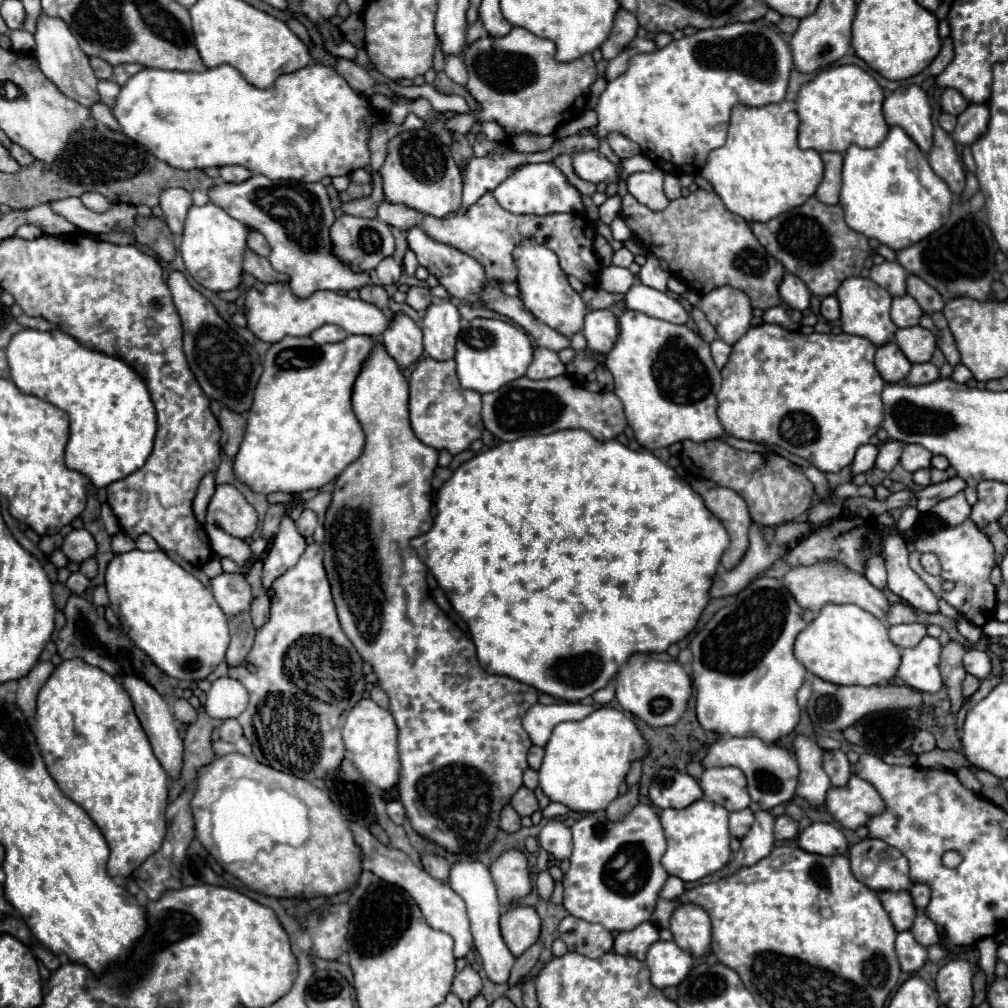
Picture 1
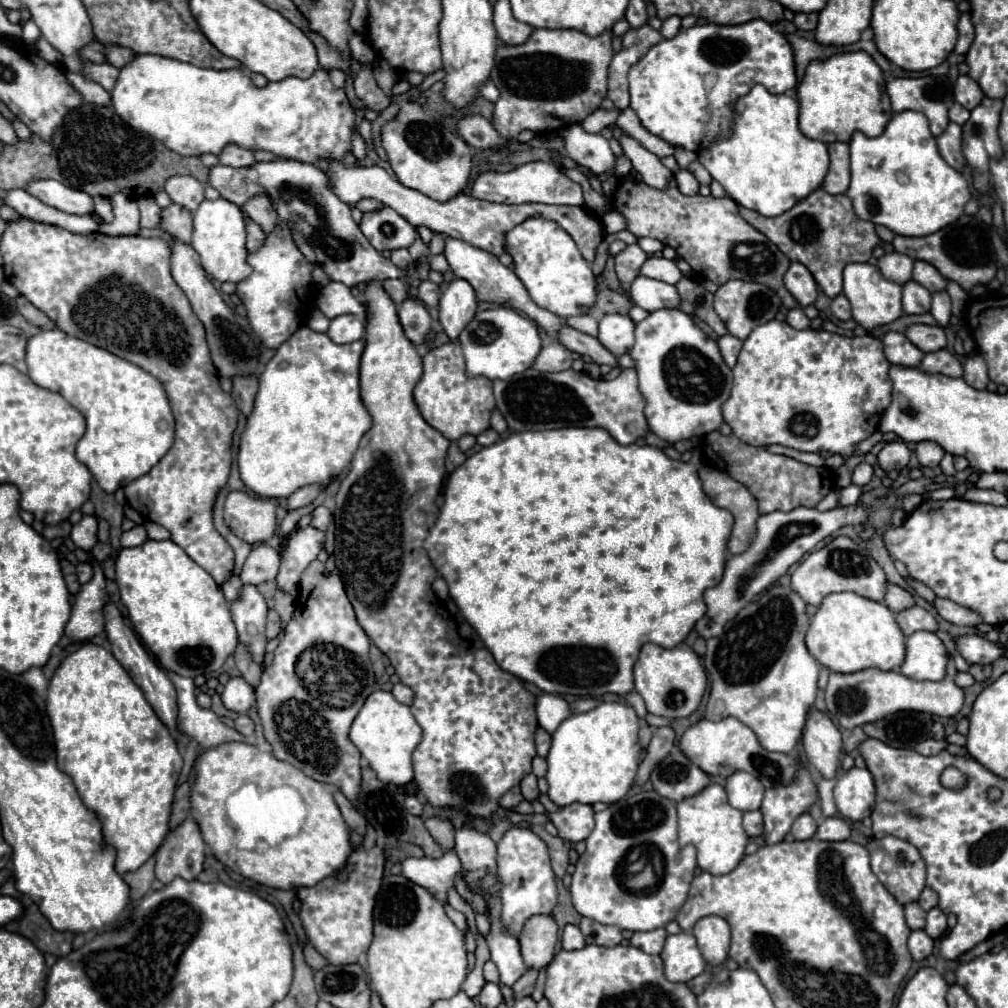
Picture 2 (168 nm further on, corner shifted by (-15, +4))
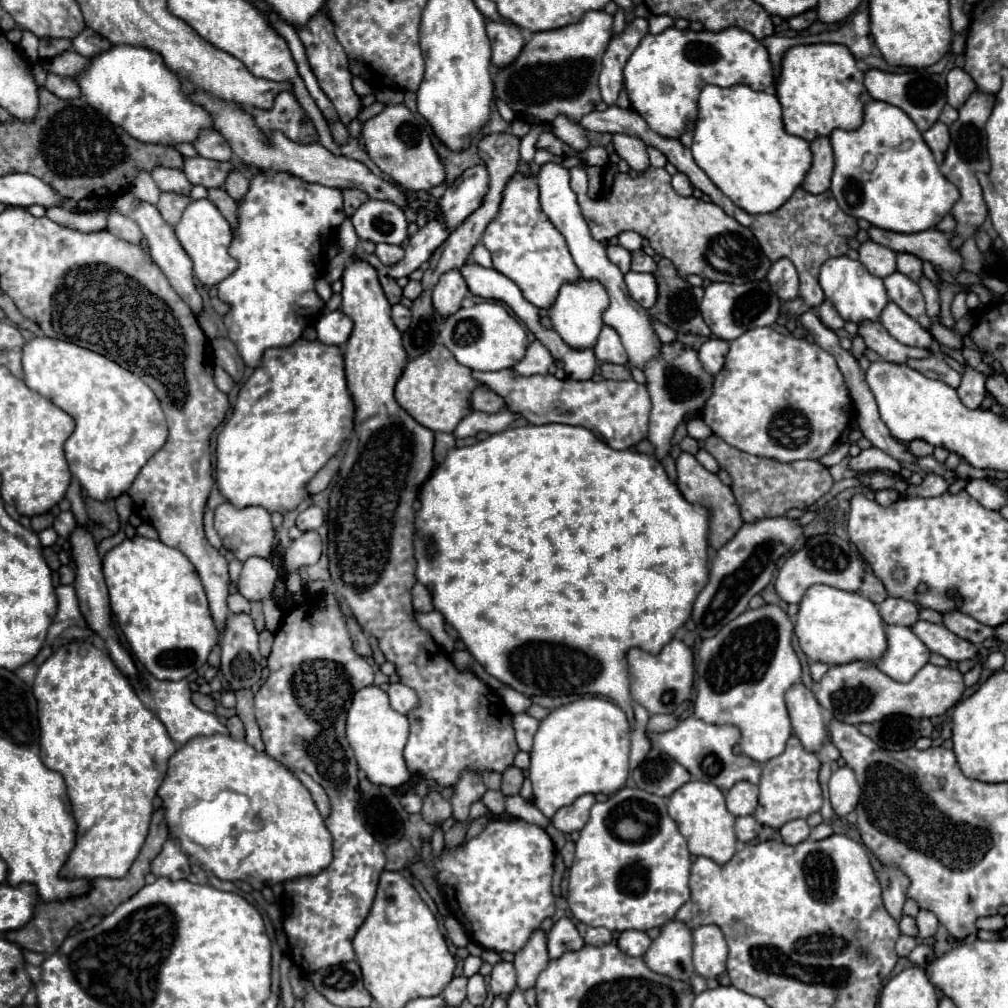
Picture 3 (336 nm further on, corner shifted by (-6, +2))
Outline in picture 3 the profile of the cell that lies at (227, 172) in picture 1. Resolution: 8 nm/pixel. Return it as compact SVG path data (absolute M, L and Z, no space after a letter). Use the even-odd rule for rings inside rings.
M214 129L202 131L198 141L194 143L194 147L196 147L198 155L206 157L206 159L214 159L214 161L230 161L232 159L230 145L226 145L226 139Z

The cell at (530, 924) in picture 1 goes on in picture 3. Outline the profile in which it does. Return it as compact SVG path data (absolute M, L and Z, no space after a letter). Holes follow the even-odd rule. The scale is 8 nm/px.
M536 929L528 943L514 955L514 967L518 975L518 987L530 989L536 985L536 979L542 969L546 969L550 957L546 949L546 933L542 929Z

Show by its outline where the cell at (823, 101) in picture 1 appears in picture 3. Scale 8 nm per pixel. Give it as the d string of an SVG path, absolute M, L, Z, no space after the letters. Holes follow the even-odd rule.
M818 43L788 49L776 85L786 131L806 141L814 141L814 137L828 137L834 129L858 129L858 125L862 125L862 109L866 107L866 101L870 101L862 81L864 73L844 45Z

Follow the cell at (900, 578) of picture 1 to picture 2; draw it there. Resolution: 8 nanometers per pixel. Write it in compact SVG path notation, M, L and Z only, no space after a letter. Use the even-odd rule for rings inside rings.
M935 599L935 609L937 613L955 625L965 625L965 627L977 627L981 623L981 615L973 609L961 607L949 599Z

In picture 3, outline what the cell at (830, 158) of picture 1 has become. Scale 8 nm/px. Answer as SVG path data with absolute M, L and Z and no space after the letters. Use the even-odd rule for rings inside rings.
M818 137L810 143L814 161L802 187L810 193L824 193L830 189L830 177L834 171L834 151L830 149L828 137Z

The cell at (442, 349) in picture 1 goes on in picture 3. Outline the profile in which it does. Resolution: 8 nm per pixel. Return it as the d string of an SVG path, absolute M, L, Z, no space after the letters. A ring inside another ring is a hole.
M454 269L454 271L444 273L432 291L432 303L434 303L436 313L440 317L454 315L460 309L462 299L466 295L468 295L468 287L466 287L466 281L462 279L460 271Z

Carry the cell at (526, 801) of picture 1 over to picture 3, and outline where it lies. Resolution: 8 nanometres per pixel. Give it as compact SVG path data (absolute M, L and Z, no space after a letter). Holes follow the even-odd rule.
M508 767L502 775L502 793L504 795L518 795L522 789L524 775L518 767Z

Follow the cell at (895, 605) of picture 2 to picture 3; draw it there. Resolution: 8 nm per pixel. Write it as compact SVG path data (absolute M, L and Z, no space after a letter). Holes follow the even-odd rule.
M866 573L866 575L864 575L864 585L862 585L860 593L862 593L864 597L868 597L870 601L874 601L876 605L882 603L886 597L890 597L890 595L886 593L886 587L882 585L882 581L878 581L878 577L874 577L872 573Z

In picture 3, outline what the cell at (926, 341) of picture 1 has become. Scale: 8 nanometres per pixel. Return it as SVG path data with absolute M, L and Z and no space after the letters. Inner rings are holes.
M888 303L886 309L880 315L880 323L886 327L886 331L900 343L908 345L908 347L922 347L922 349L930 349L932 345L932 335L918 325L918 321L914 321L912 317L908 317L898 305Z

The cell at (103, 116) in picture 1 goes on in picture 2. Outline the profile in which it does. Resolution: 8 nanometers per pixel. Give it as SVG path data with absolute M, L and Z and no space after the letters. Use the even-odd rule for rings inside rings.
M65 71L67 81L73 85L73 89L87 101L87 103L95 103L95 105L109 105L111 103L111 95L95 81L85 79L79 73L73 71Z

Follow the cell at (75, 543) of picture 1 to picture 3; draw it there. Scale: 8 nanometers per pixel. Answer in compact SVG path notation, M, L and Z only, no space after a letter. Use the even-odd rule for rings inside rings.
M72 511L60 513L60 515L56 517L56 521L54 521L54 529L56 529L56 533L58 533L60 537L70 537L70 533L72 533L76 527L78 527L78 523L76 523Z

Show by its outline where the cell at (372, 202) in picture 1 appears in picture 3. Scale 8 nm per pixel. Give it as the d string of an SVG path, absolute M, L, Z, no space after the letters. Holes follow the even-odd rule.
M346 189L342 193L344 193L344 211L346 211L348 217L358 209L358 205L362 205L370 199L366 193L362 193L358 189Z

